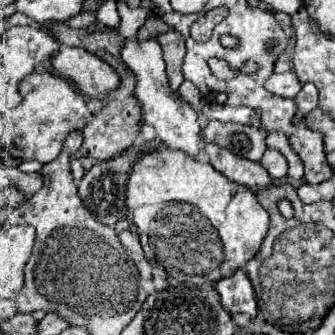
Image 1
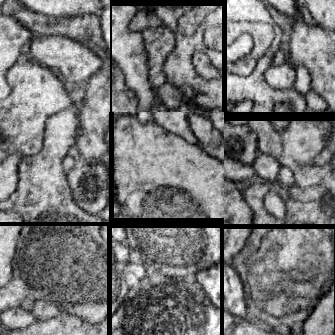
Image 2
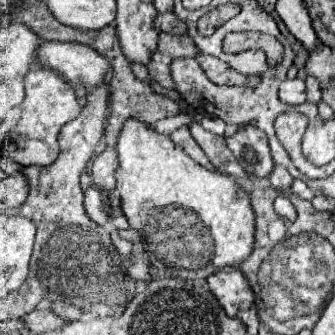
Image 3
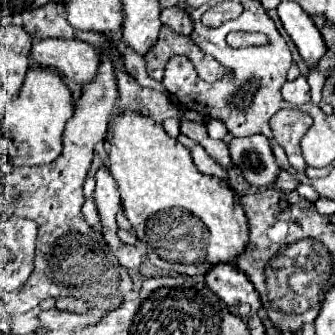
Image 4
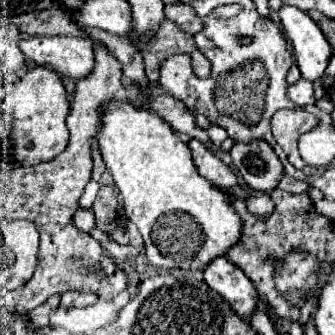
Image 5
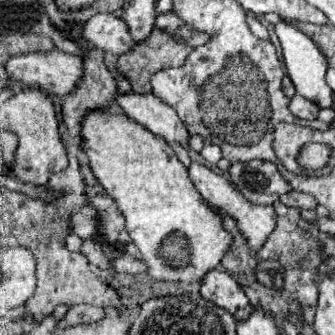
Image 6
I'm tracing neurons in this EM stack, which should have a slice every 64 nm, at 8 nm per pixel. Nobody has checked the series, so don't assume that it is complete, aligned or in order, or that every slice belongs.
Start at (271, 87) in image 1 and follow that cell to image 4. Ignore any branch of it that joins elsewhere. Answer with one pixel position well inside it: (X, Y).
(298, 93)

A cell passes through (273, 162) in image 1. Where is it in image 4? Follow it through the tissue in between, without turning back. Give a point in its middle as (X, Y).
(285, 182)

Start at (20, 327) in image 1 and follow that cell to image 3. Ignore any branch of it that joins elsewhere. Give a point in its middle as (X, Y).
(38, 322)

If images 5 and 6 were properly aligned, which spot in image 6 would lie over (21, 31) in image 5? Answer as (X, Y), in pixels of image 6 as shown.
(12, 53)

